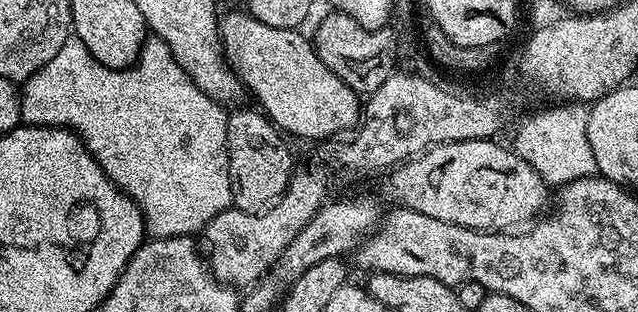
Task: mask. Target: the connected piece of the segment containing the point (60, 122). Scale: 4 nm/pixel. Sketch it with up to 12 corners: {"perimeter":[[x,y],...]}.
{"perimeter":[[69,37],[22,121],[77,133],[151,238],[231,208],[227,110],[147,40]]}

